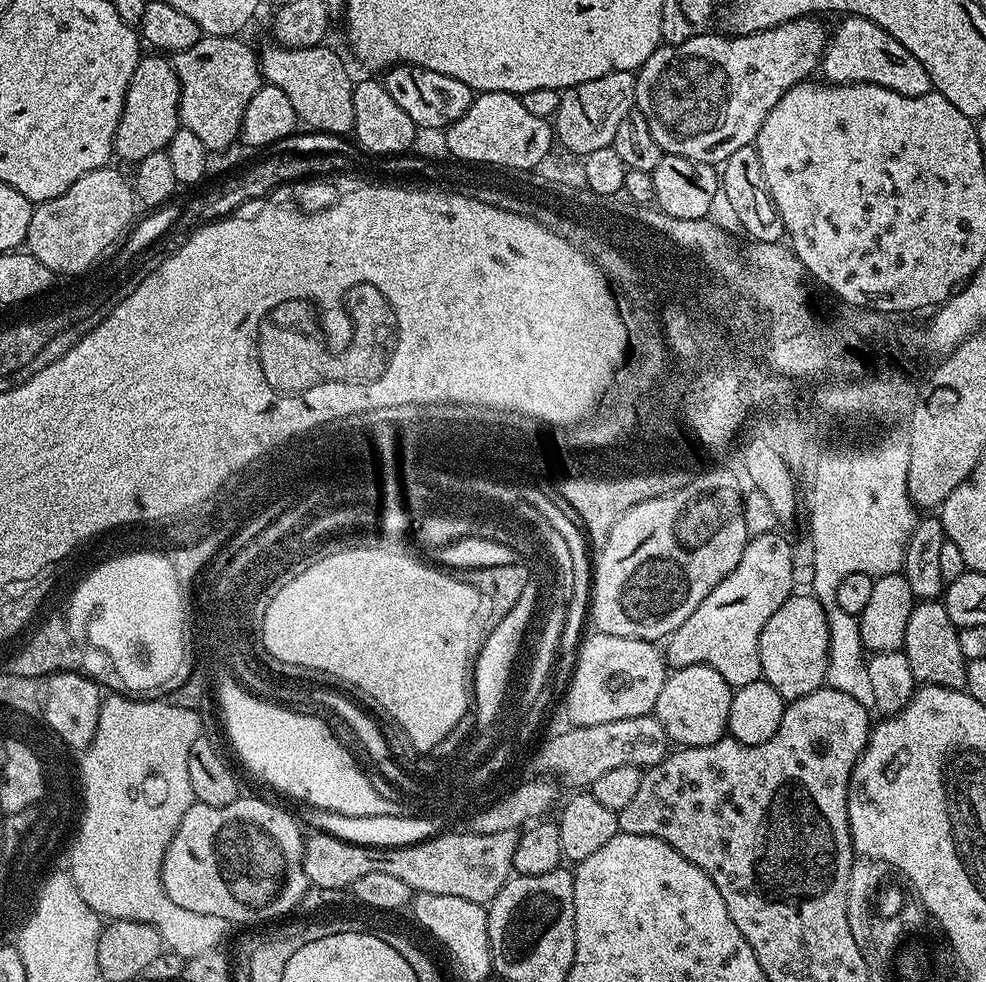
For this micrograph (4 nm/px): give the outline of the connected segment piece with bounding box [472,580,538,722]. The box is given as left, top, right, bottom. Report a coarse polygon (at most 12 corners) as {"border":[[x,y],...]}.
{"border":[[530,580],[472,664],[472,709],[488,722],[529,633]]}

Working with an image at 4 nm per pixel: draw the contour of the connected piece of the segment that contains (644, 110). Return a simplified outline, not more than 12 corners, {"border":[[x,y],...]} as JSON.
{"border":[[815,15],[635,73],[661,153],[720,166],[819,69]]}

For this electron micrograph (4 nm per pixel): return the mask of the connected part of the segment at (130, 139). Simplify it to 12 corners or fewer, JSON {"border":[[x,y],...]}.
{"border":[[141,55],[112,143],[135,162],[181,126],[171,59]]}

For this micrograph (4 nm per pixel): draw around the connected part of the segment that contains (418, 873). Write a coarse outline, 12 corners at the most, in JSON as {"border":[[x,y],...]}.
{"border":[[452,831],[405,848],[304,842],[313,888],[378,870],[416,894],[487,906],[519,835]]}

